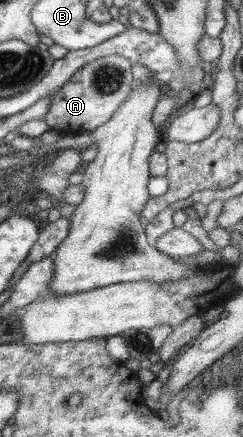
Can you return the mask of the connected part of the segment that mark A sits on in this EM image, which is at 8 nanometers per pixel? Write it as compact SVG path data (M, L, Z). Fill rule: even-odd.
M120 54L99 56L91 62L85 62L49 96L50 106L43 120L49 129L59 131L63 137L93 131L117 111L121 101L129 95L133 82L128 58Z

